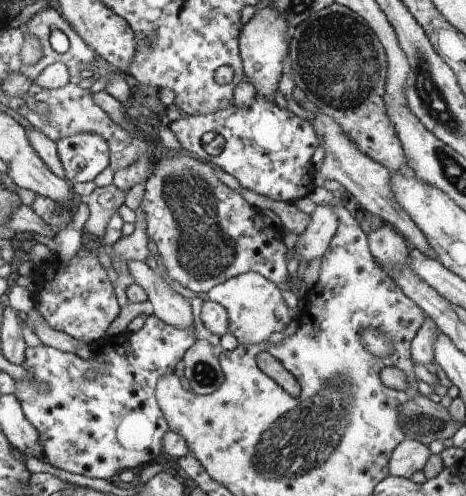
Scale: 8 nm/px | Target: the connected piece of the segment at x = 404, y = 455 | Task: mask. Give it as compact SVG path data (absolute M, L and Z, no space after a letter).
M404 439L392 451L388 468L389 474L411 478L411 473L422 470L431 452L428 445L418 439Z

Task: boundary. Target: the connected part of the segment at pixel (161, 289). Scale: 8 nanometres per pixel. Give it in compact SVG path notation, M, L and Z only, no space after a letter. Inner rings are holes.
M129 260L127 264L135 283L146 291L154 315L179 329L194 328L191 300L172 290L160 273L151 270L146 262Z

